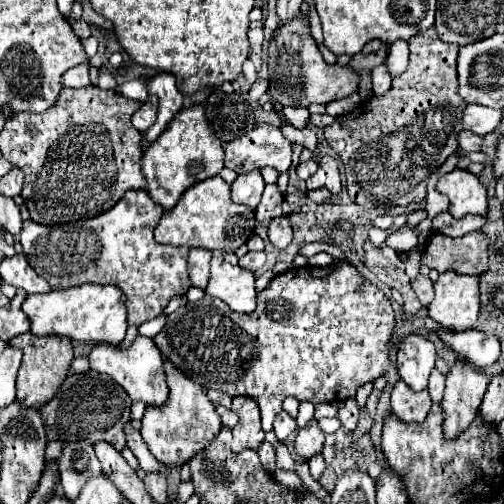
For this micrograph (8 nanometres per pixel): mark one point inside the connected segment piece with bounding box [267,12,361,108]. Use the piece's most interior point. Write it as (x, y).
(298, 75)

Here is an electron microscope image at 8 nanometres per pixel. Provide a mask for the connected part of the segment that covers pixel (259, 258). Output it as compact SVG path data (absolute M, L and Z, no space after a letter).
M247 252L243 258L239 258L239 266L245 266L253 272L257 272L265 264L265 252Z

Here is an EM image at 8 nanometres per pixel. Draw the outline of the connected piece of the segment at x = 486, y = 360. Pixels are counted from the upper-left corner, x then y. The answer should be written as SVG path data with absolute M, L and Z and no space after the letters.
M443 328L437 330L439 338L449 344L461 358L469 360L475 368L485 368L497 362L501 354L501 342L495 334L465 330L465 332L447 332Z

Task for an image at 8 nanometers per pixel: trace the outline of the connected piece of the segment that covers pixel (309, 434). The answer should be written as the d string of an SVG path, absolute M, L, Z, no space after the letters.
M311 418L309 424L299 430L299 434L297 434L297 438L295 438L295 448L297 448L297 452L301 454L301 458L309 460L311 456L315 456L317 452L323 450L323 442L325 442L325 434L323 434L323 430L319 428L317 420Z

